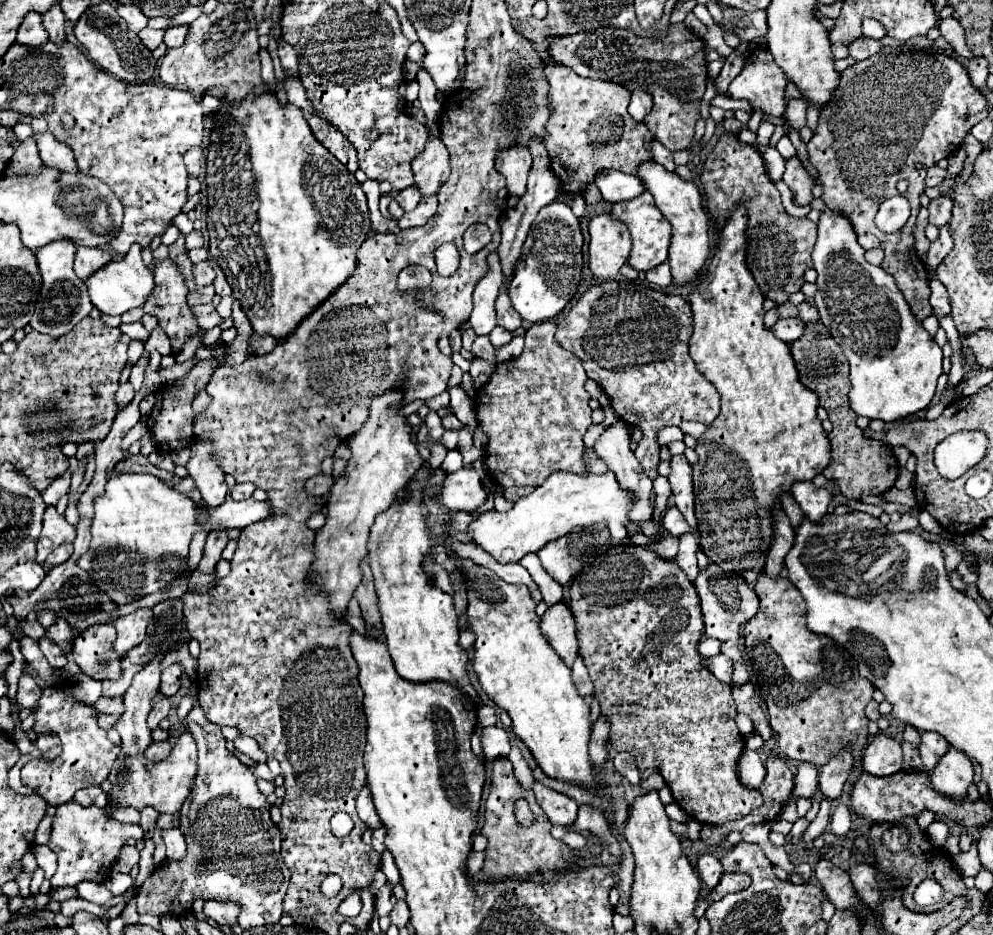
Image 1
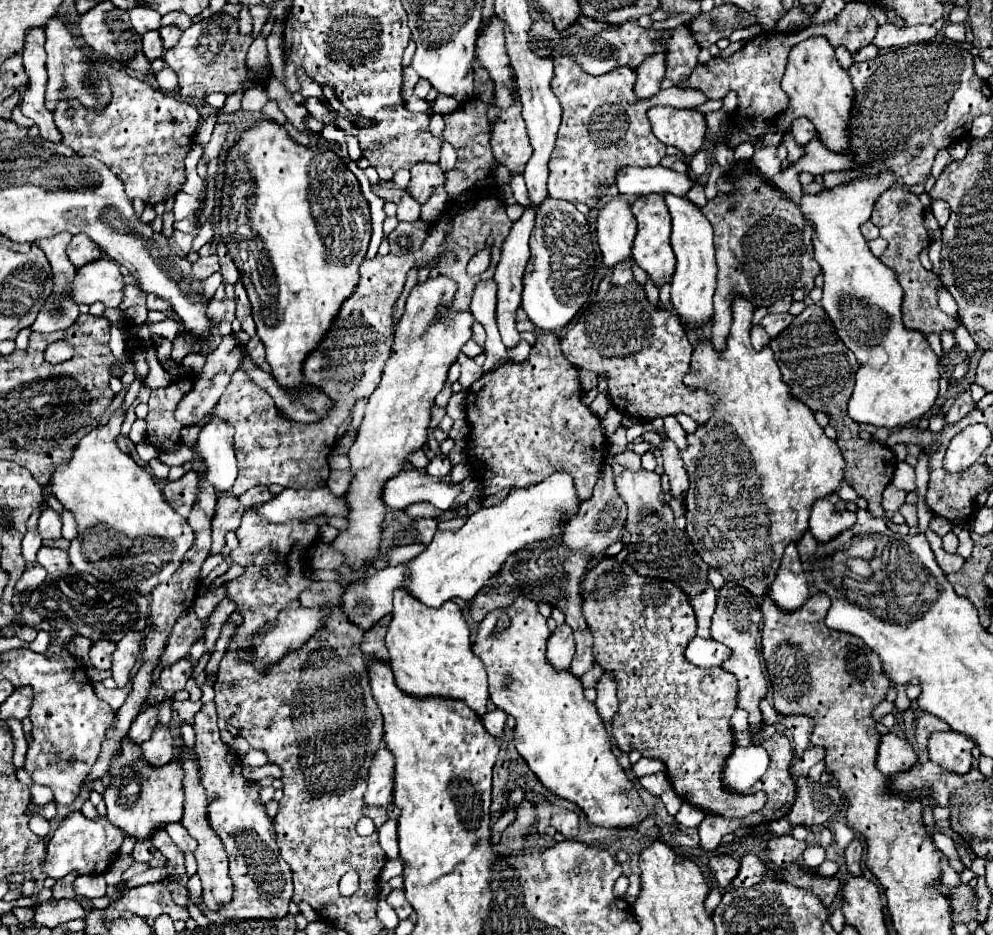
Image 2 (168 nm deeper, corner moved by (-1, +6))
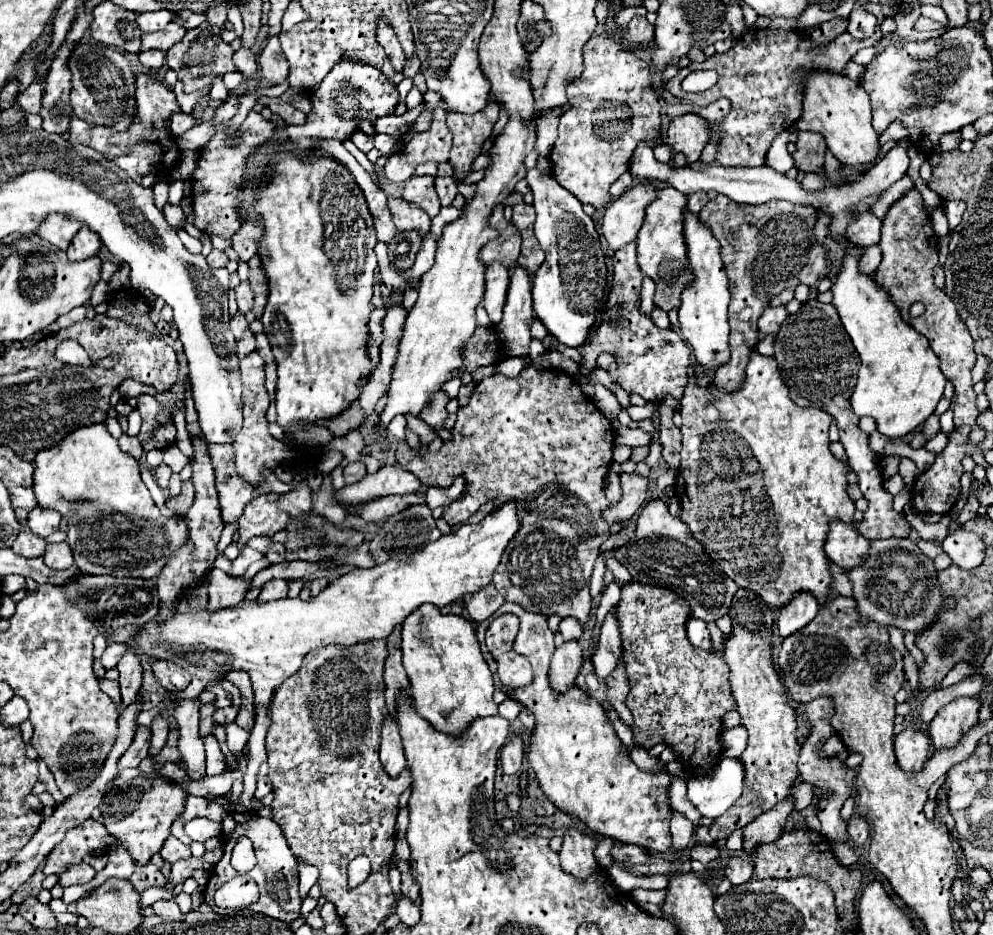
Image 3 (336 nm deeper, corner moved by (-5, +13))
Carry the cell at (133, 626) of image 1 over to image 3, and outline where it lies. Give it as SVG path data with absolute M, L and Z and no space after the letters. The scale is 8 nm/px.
M127 646L127 652L117 664L117 670L121 684L121 700L123 700L121 708L125 708L127 704L135 702L135 696L141 690L141 662L139 662L139 654L131 646Z

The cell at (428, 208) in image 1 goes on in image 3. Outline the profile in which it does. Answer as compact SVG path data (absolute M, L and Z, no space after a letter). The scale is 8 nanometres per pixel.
M435 178L435 190L439 194L441 206L451 206L453 198L457 196L457 180L455 178Z

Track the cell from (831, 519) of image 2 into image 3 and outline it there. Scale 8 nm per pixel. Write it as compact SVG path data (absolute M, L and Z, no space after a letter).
M831 520L825 542L825 552L829 560L839 564L843 570L849 570L867 556L867 550L869 540L859 534L855 522Z

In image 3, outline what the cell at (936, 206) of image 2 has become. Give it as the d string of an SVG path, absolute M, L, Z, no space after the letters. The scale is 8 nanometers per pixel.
M945 200L943 202L943 212L949 220L949 228L953 230L961 222L961 216L965 212L965 204L961 200Z

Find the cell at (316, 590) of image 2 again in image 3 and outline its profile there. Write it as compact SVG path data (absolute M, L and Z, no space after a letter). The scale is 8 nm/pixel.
M317 578L317 580L309 580L309 582L305 582L305 586L301 588L301 598L303 600L311 600L311 598L315 598L325 586L329 584L329 580L327 578Z

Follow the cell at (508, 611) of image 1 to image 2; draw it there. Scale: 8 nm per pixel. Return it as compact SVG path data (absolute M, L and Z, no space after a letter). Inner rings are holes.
M517 597L505 613L511 617L511 627L499 635L491 631L501 611L489 613L479 623L473 653L487 669L491 701L517 721L515 749L537 779L557 797L573 801L591 825L613 829L639 825L649 811L613 755L603 719L595 705L583 697L581 681L571 671L553 671L545 659L545 647L551 635L545 617L525 597ZM507 679L511 679L509 685L505 685Z

